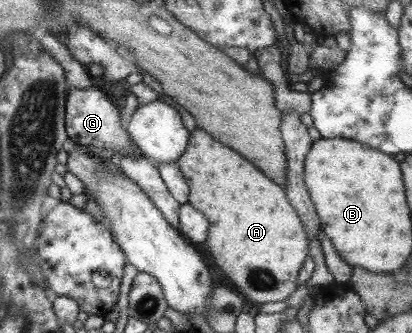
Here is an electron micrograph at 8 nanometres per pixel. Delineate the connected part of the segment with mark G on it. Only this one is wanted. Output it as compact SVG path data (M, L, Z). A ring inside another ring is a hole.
M96 86L82 89L68 87L68 90L66 90L65 111L64 127L68 141L80 143L80 145L102 147L102 149L119 150L120 154L124 152L124 148L126 148L126 152L140 152L133 145L124 123L120 120L114 101L103 89ZM128 148L132 148L132 151L128 151Z

